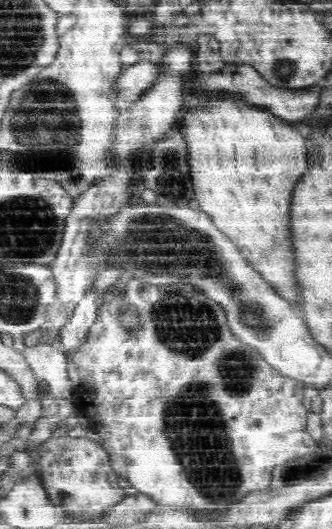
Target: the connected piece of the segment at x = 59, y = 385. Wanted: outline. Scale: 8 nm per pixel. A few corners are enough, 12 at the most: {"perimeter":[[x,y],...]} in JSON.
{"perimeter":[[57,345],[23,354],[46,392],[72,399],[66,356]]}

